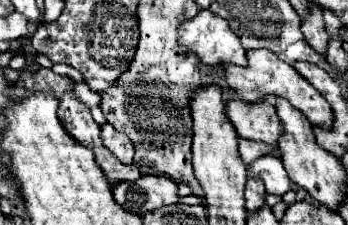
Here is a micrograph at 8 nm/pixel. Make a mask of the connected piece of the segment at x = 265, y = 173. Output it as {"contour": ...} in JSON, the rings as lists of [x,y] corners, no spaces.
{"contour":[[[262,156],[248,166],[248,178],[262,178],[268,194],[282,196],[290,190],[288,172],[282,166],[282,160],[276,156]]]}

